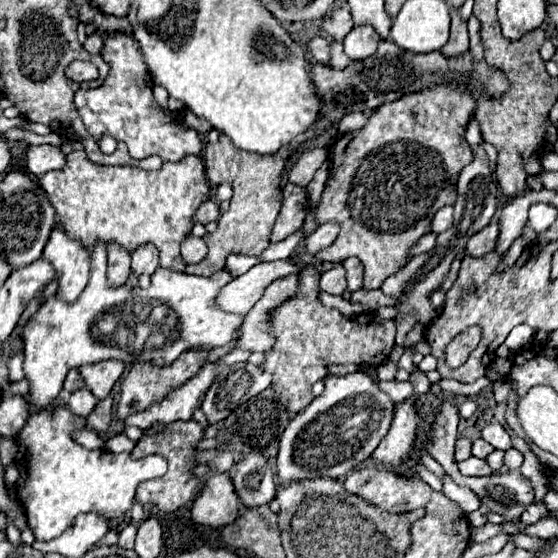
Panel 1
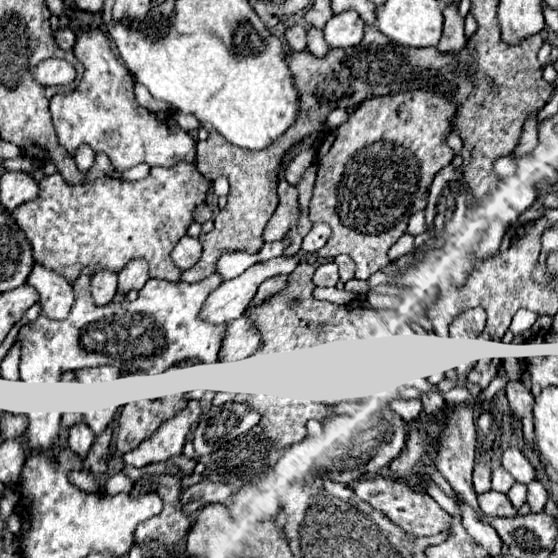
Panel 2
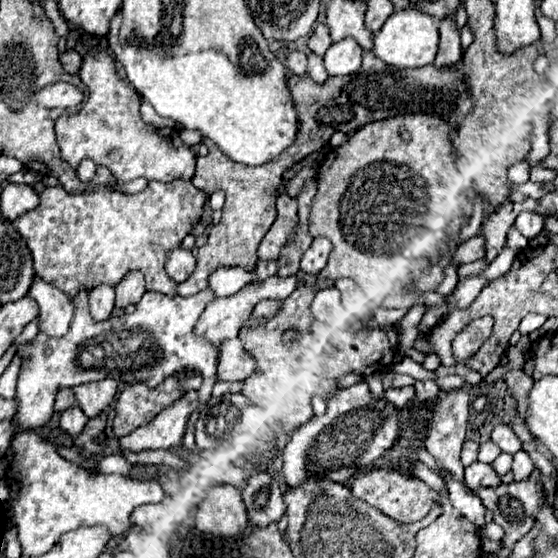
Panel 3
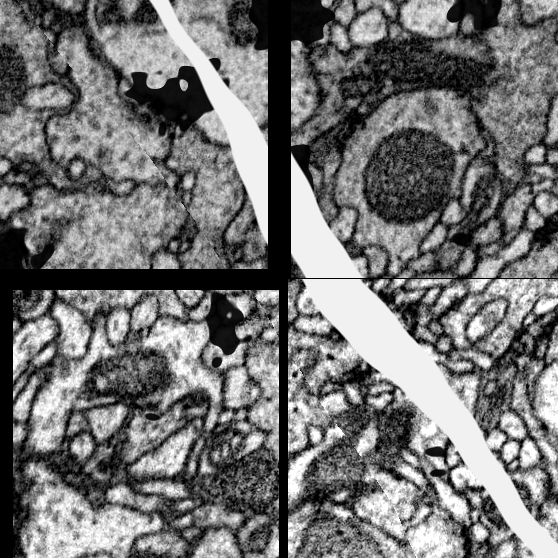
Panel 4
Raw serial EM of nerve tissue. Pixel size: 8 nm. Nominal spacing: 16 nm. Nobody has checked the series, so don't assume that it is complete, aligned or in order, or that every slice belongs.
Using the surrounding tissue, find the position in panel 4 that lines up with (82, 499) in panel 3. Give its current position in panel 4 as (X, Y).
(86, 528)

